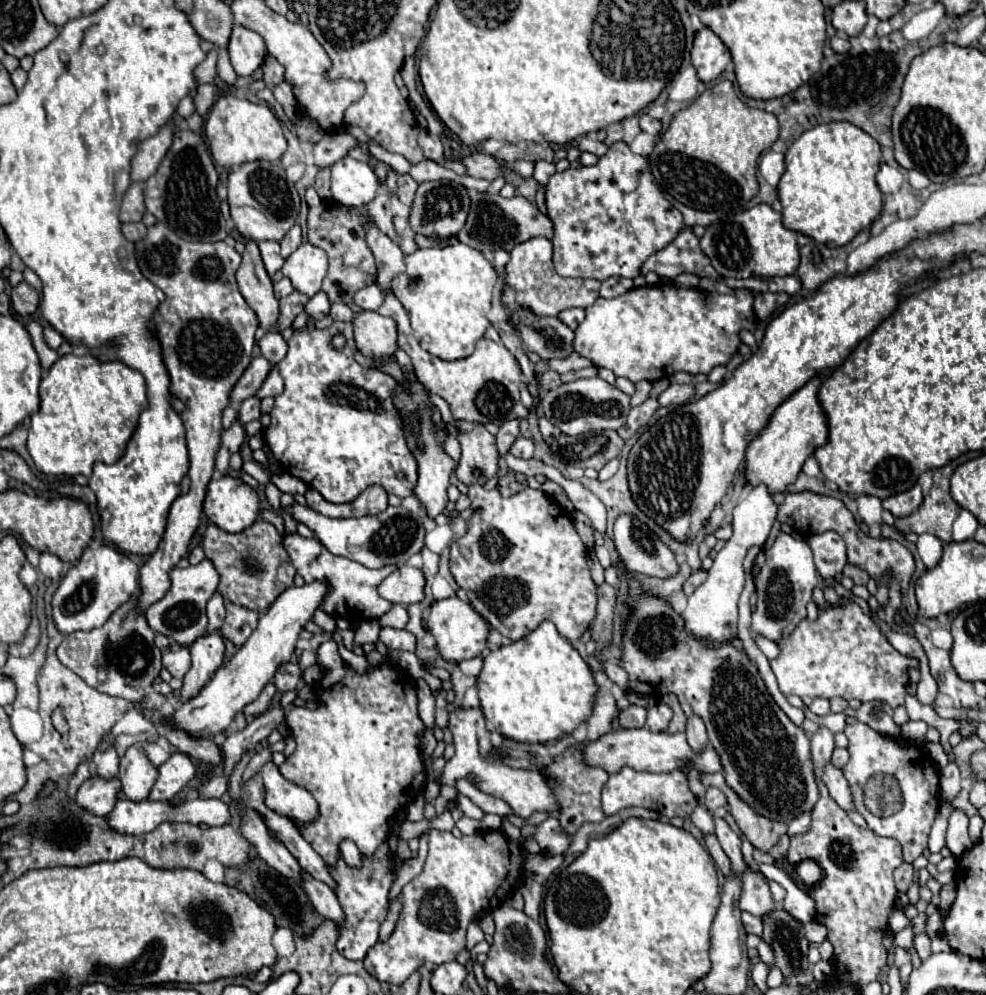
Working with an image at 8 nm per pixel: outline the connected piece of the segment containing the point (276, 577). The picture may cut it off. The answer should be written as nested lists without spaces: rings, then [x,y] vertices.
[[[256,520],[250,528],[238,534],[228,534],[218,526],[208,524],[202,538],[202,548],[206,552],[206,558],[220,574],[218,592],[222,594],[222,598],[248,610],[264,614],[270,604],[294,582],[296,570],[290,562],[290,556],[286,554],[280,532],[270,522]]]

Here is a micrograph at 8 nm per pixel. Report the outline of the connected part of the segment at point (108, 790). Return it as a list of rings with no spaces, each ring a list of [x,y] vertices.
[[[92,776],[86,780],[76,794],[76,804],[84,810],[90,810],[90,814],[106,816],[114,804],[116,804],[116,792],[120,790],[118,778],[112,780],[102,780],[98,776]]]

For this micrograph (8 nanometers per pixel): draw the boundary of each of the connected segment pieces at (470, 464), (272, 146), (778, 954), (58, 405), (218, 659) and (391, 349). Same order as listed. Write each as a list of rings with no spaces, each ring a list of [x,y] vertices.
[[[484,426],[474,428],[466,434],[456,434],[462,444],[462,456],[456,468],[456,476],[464,484],[486,484],[498,470],[496,438]]]
[[[222,96],[214,102],[206,116],[204,132],[210,144],[210,152],[214,162],[220,166],[238,166],[244,162],[254,160],[280,160],[280,156],[286,150],[286,138],[282,134],[282,126],[274,112],[264,106],[250,100],[242,100],[236,96]]]
[[[776,908],[762,916],[762,922],[762,940],[772,948],[774,966],[782,970],[784,978],[794,978],[798,972],[810,972],[812,964],[806,958],[810,942],[802,922],[790,916],[784,908]]]
[[[94,354],[86,356],[62,356],[58,358],[48,374],[40,382],[40,408],[32,414],[28,430],[28,452],[36,468],[50,476],[74,476],[74,474],[92,474],[94,462],[114,464],[126,452],[126,446],[136,432],[138,416],[148,408],[148,390],[144,376],[126,366],[120,360],[100,362]]]
[[[218,632],[198,638],[190,646],[192,656],[192,668],[184,676],[182,686],[182,700],[188,700],[200,692],[200,688],[212,678],[212,674],[222,666],[224,662],[224,642]]]
[[[364,310],[358,312],[352,322],[356,346],[364,356],[394,356],[394,352],[398,350],[398,330],[392,318]]]

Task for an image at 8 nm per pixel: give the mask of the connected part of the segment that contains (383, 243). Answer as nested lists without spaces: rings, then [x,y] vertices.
[[[366,220],[364,226],[366,226],[366,242],[376,258],[376,264],[378,264],[378,280],[376,282],[382,290],[388,290],[392,278],[406,268],[404,254],[398,248],[398,244],[394,240],[390,240],[386,234],[382,234],[374,222]]]

